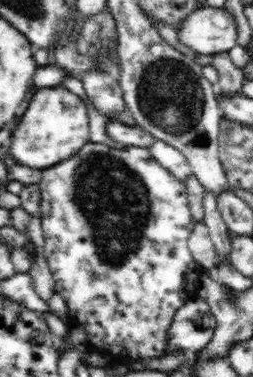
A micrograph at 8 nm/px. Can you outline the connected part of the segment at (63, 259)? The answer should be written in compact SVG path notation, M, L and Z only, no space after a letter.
M86 144L71 158L56 163L50 168L42 170L39 182L41 190L40 219L44 236L44 254L46 262L54 279L54 290L67 304L71 322L81 324L87 332L87 340L94 349L98 349L110 357L132 360L148 360L148 358L161 358L166 355L167 338L174 314L184 306L185 302L194 299L200 285L200 276L203 269L196 264L188 248L187 242L192 228L197 222L190 213L185 183L176 178L167 168L164 168L150 155L147 148L115 147L106 148L104 145Z

